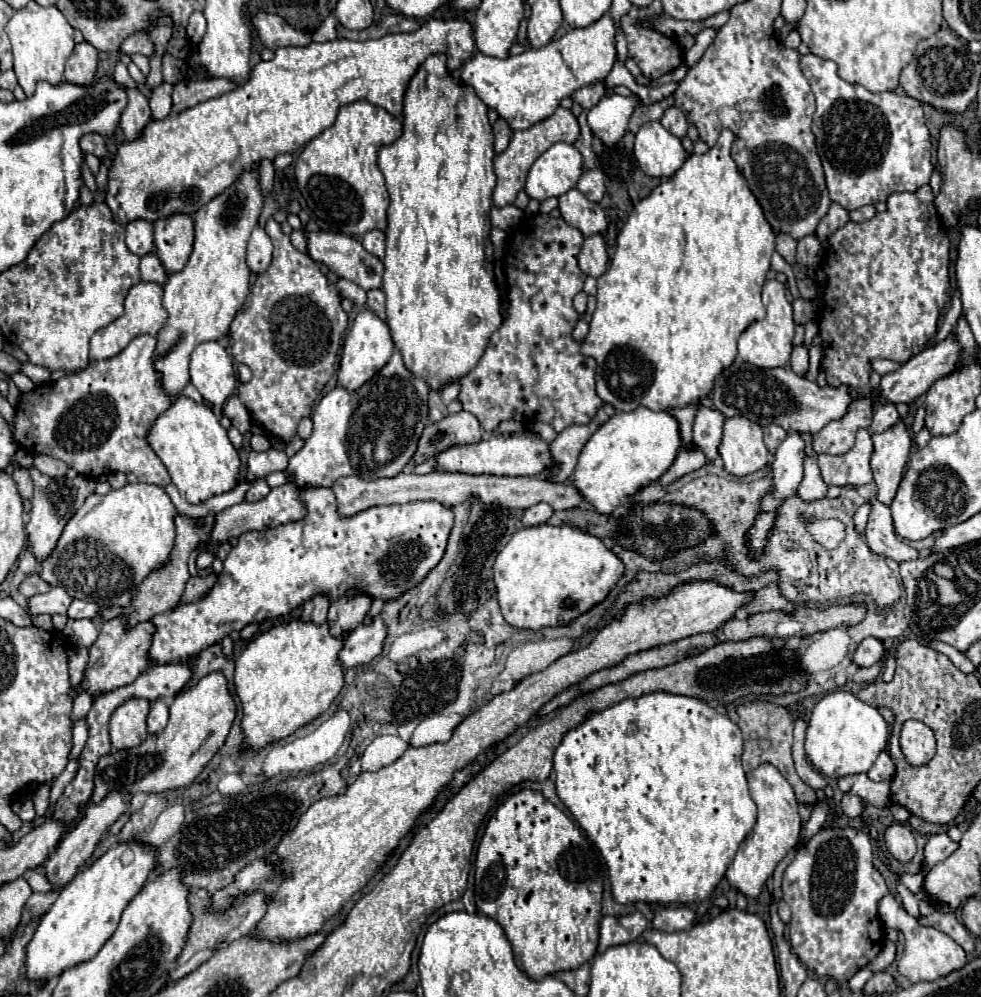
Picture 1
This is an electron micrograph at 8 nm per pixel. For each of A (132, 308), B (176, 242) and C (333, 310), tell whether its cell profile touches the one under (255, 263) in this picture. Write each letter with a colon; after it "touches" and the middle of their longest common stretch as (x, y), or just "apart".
A: apart
B: apart
C: touches (272, 251)

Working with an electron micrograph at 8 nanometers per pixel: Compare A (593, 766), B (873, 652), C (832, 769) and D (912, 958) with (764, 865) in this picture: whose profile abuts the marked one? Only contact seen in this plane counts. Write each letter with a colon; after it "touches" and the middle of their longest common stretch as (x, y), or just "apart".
A: touches (751, 828)
B: apart
C: apart
D: apart

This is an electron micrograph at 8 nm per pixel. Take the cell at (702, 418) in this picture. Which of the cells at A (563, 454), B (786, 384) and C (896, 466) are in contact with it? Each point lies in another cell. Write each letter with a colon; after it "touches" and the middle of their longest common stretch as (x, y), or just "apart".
A: apart
B: touches (717, 409)
C: apart

